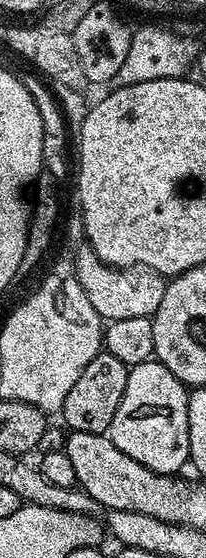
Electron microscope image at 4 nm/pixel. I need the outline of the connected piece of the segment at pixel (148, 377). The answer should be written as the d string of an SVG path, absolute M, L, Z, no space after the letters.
M150 359L132 366L108 437L123 455L131 455L135 463L143 463L152 473L180 474L181 468L190 464L189 394L185 384L175 379L161 361Z

